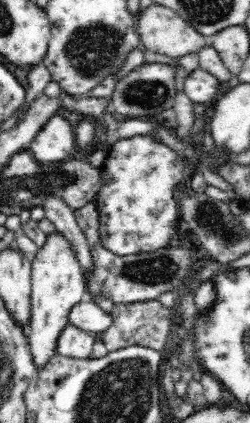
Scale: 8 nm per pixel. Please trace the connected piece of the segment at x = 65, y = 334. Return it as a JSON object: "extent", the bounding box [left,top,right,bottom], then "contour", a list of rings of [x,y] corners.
{"extent":[56,323,95,359],"contour":[[[69,323],[59,337],[56,352],[67,358],[92,359],[95,343],[91,332]]]}

